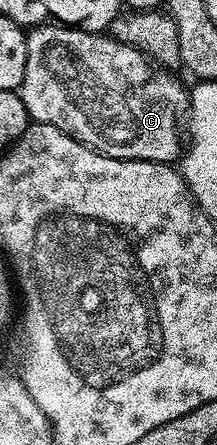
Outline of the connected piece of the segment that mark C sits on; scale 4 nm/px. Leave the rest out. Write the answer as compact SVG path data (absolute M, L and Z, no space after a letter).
M48 22L32 27L27 32L27 61L25 62L25 78L23 85L17 89L19 97L28 117L36 124L48 124L57 126L66 136L72 136L77 142L81 142L86 148L100 152L102 156L117 158L118 160L148 160L158 164L174 165L185 152L185 129L189 124L189 92L181 81L168 69L156 66L151 57L146 56L139 48L128 44L122 44L119 40L112 38L110 34L101 32L85 32L78 26L64 26L58 22Z

